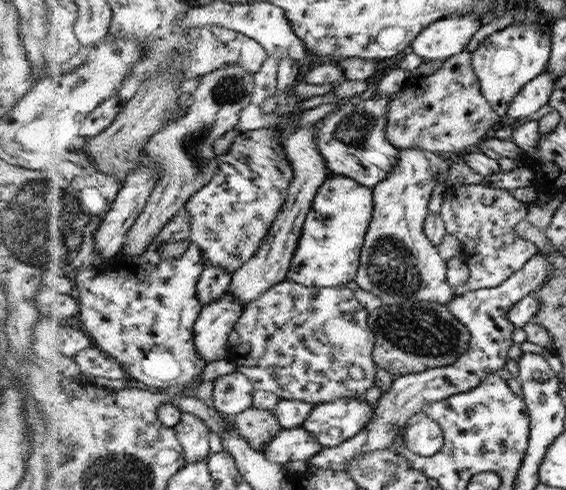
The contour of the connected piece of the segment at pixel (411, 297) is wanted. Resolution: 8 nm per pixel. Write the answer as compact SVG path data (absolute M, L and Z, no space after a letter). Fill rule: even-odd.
M398 148L399 159L388 178L374 187L374 218L365 234L365 244L361 248L361 264L356 274L356 284L360 288L375 294L384 305L400 306L406 302L434 302L446 304L460 294L446 280L448 265L439 255L438 249L424 231L428 203L432 192L439 184L445 185L449 178L449 166L452 159L446 153L430 152L419 148Z

